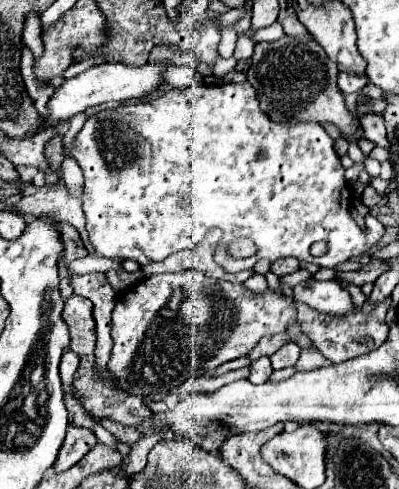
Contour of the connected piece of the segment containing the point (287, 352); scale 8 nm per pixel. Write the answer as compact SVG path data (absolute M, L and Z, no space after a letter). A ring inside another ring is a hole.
M290 331L288 333L290 335L290 341L288 343L284 343L272 357L270 357L270 361L272 361L272 369L284 369L284 367L292 367L296 361L298 361L298 355L300 355L300 347L298 347L298 343L294 341L294 337L298 335L298 333L294 333L294 331Z

